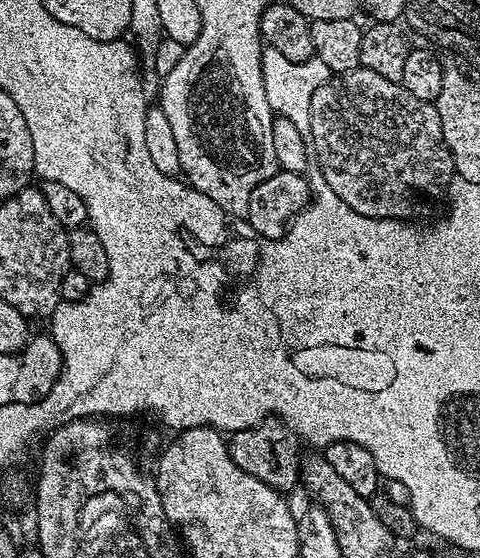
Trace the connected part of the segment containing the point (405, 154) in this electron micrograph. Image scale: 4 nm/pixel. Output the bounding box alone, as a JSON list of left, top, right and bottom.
[307,66,455,221]

